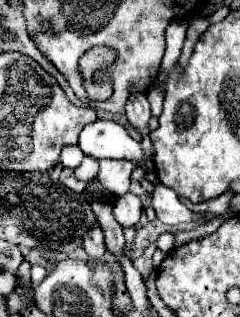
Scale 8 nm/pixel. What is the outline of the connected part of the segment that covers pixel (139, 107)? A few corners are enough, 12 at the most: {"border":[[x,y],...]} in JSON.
{"border":[[133,92],[125,114],[139,132],[149,130],[151,108],[145,92]]}

